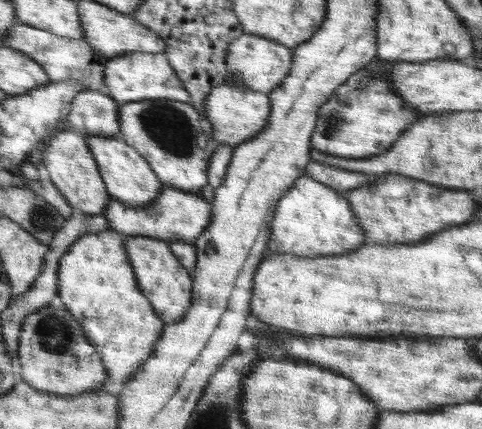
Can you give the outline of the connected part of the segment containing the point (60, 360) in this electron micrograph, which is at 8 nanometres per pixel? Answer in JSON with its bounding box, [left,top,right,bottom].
[18,305,107,396]

